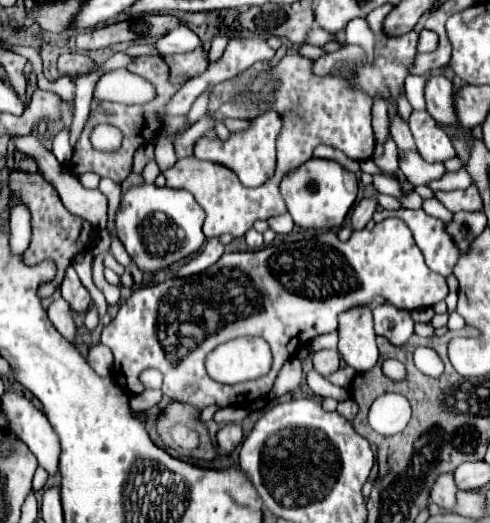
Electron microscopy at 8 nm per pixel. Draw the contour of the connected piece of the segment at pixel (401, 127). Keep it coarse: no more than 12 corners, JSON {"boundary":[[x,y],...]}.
{"boundary":[[396,115],[392,137],[402,151],[414,151],[410,127]]}

